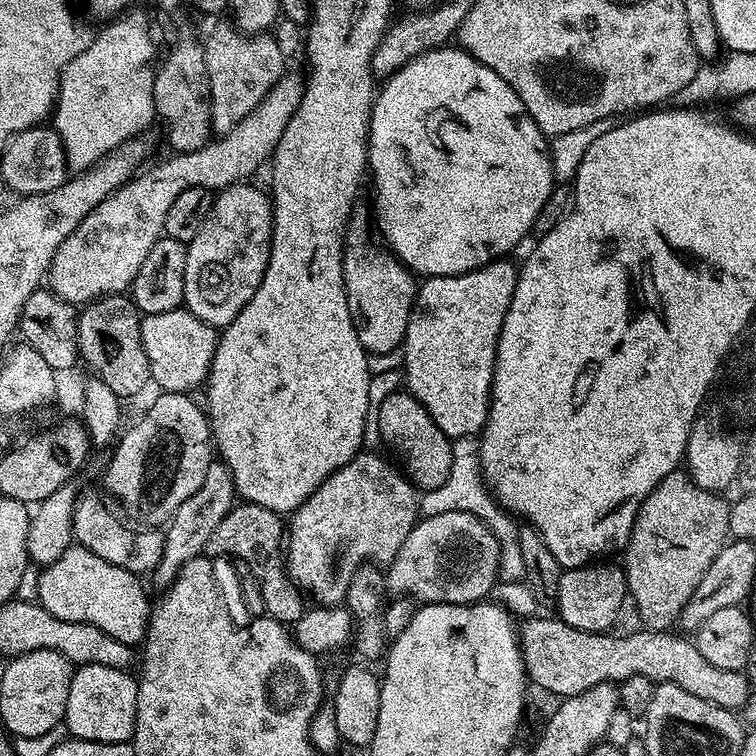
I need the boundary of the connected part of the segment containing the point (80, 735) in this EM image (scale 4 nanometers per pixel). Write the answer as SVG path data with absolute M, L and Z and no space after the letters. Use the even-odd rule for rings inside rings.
M82 664L73 671L70 682L70 698L66 698L63 727L67 735L78 740L123 744L131 741L136 725L138 680L131 671L114 666Z

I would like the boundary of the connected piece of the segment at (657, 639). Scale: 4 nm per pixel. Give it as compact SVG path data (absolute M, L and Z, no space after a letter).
M559 617L530 618L518 628L520 649L523 654L524 671L527 679L540 688L565 698L578 695L604 682L622 683L632 675L646 675L657 683L669 683L682 686L689 694L702 698L714 706L722 706L729 710L743 709L749 696L753 695L754 687L748 681L743 671L722 670L722 666L713 666L706 662L702 654L696 649L695 643L683 635L676 636L674 632L654 631L638 628L634 634L628 636L612 636L610 632L588 632L570 626Z

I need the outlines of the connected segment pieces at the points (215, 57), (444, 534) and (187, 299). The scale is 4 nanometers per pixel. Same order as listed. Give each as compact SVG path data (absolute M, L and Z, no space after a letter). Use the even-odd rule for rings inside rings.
M228 24L218 25L203 41L206 74L210 78L210 122L216 134L226 133L242 122L286 71L286 58L278 50L275 35L267 31L245 34Z
M448 512L417 519L416 524L406 534L406 542L398 550L392 563L387 565L387 591L403 594L424 604L474 604L483 601L498 584L499 543L494 534L470 512Z
M243 182L234 184L221 191L219 195L212 201L212 208L206 214L206 218L202 222L202 226L198 230L198 234L194 234L194 238L187 244L188 253L186 254L186 278L184 279L184 303L183 307L193 312L203 324L211 324L217 330L224 329L232 319L242 310L242 306L246 306L246 302L250 302L250 298L254 298L254 290L262 282L262 274L268 265L268 255L272 249L272 202L267 191L264 192L260 188L255 188L252 182Z

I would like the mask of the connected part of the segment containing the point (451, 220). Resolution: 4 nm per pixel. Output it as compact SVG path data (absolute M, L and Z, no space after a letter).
M445 46L432 48L429 52L423 52L418 58L414 58L402 70L387 77L379 85L372 101L372 117L368 123L368 167L367 171L376 181L372 188L376 191L376 216L374 212L374 224L380 227L382 235L388 239L387 247L400 263L405 264L417 277L430 276L457 276L463 272L475 272L476 269L488 264L492 260L498 260L509 255L508 251L523 238L529 235L534 226L534 218L538 218L538 210L550 198L554 187L552 160L549 156L549 141L544 131L530 118L522 98L502 82L490 66L484 66L478 62L469 52L459 46Z

